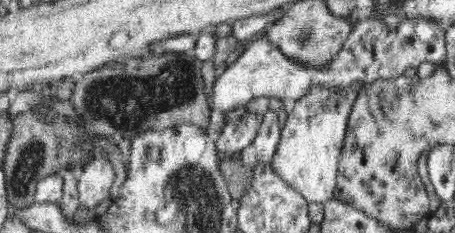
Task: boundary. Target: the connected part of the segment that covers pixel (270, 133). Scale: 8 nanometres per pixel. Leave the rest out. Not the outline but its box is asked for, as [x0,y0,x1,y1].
[253,110,282,163]

